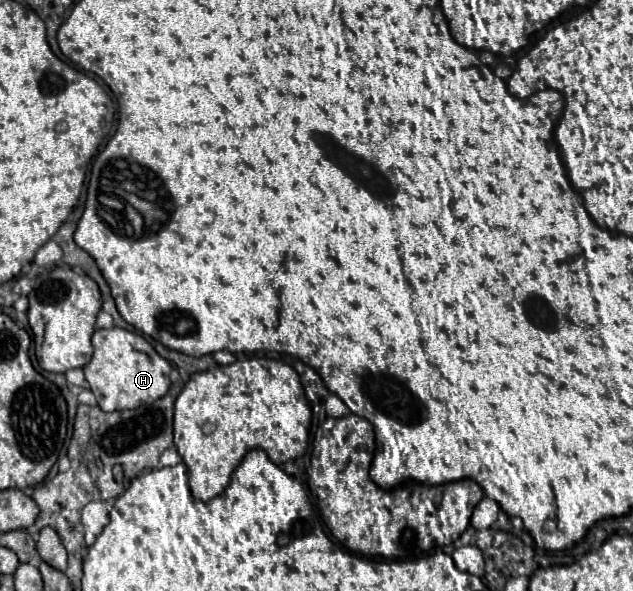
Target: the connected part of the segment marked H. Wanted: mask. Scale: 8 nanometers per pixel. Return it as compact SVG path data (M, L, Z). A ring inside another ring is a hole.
M124 328L96 330L92 336L92 346L94 356L90 364L84 366L84 374L98 406L104 412L136 410L138 406L156 402L168 392L172 364L164 360L144 336L132 334Z

